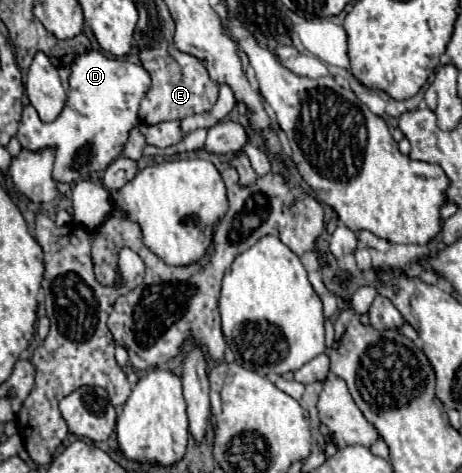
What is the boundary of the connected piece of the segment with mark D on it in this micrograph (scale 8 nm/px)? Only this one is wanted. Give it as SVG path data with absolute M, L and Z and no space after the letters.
M91 50L79 56L71 66L69 96L61 116L55 122L41 122L33 106L23 108L17 140L25 150L55 150L53 180L71 184L87 180L93 172L105 170L125 148L129 130L139 122L137 110L143 94L149 90L151 78L143 66L117 60Z

